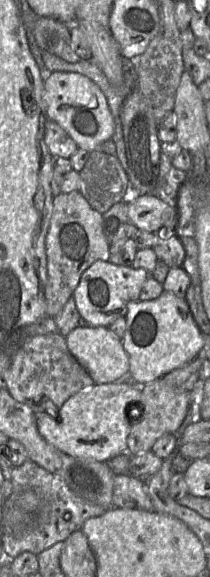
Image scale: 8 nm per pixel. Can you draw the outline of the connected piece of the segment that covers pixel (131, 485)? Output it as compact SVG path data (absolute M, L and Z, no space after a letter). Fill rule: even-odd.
M115 475L112 505L123 509L153 510L144 481L129 475Z

